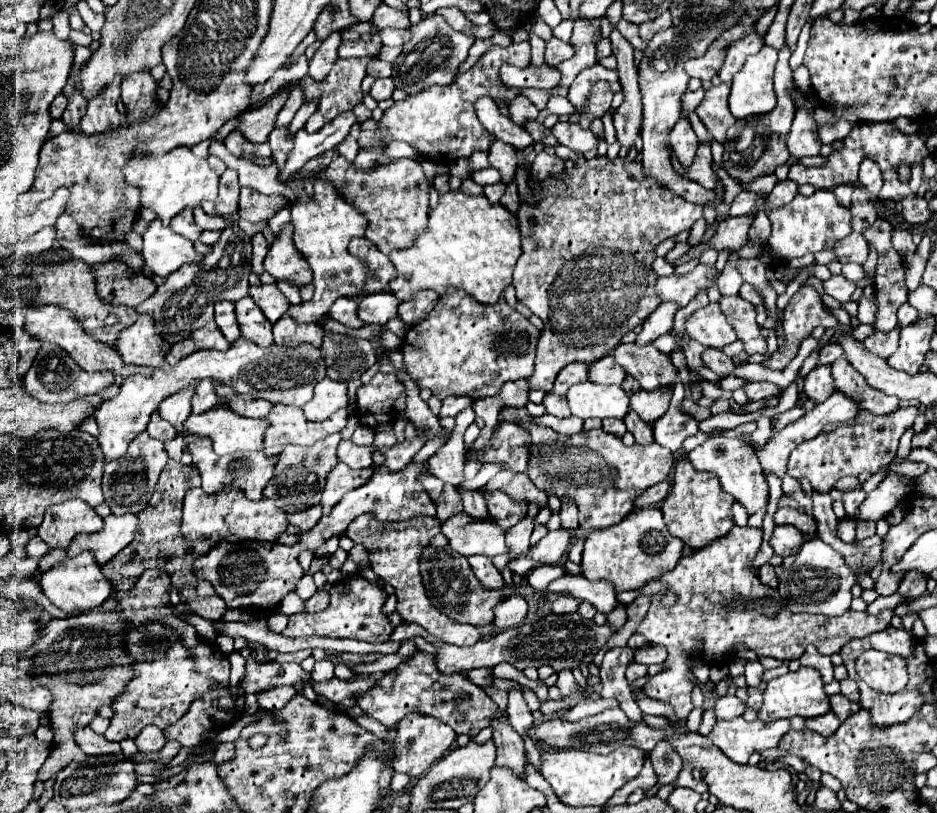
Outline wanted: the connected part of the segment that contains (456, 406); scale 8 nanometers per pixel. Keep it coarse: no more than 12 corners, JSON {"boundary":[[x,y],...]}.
{"boundary":[[446,398],[438,418],[456,416],[472,406],[470,398]]}

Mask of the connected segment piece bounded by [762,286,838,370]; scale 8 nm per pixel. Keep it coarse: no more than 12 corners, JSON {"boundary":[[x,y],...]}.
{"boundary":[[812,286],[784,310],[784,346],[762,366],[784,370],[816,326],[838,326]]}

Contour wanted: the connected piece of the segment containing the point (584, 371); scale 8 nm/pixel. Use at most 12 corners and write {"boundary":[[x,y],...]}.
{"boundary":[[568,364],[554,382],[554,394],[566,396],[574,382],[588,380],[588,364]]}

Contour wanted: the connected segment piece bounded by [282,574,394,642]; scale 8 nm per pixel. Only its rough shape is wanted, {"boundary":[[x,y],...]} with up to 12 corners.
{"boundary":[[354,574],[318,614],[292,614],[282,636],[386,642],[388,594]]}

